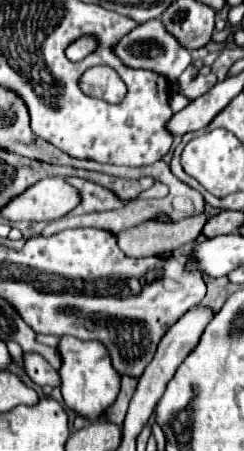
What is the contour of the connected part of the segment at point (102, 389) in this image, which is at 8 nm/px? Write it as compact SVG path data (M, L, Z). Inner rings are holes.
M60 337L58 351L62 357L60 379L62 379L62 397L66 405L90 419L96 419L108 405L114 403L120 391L120 373L112 367L112 359L106 347L100 341L80 341L76 337Z

